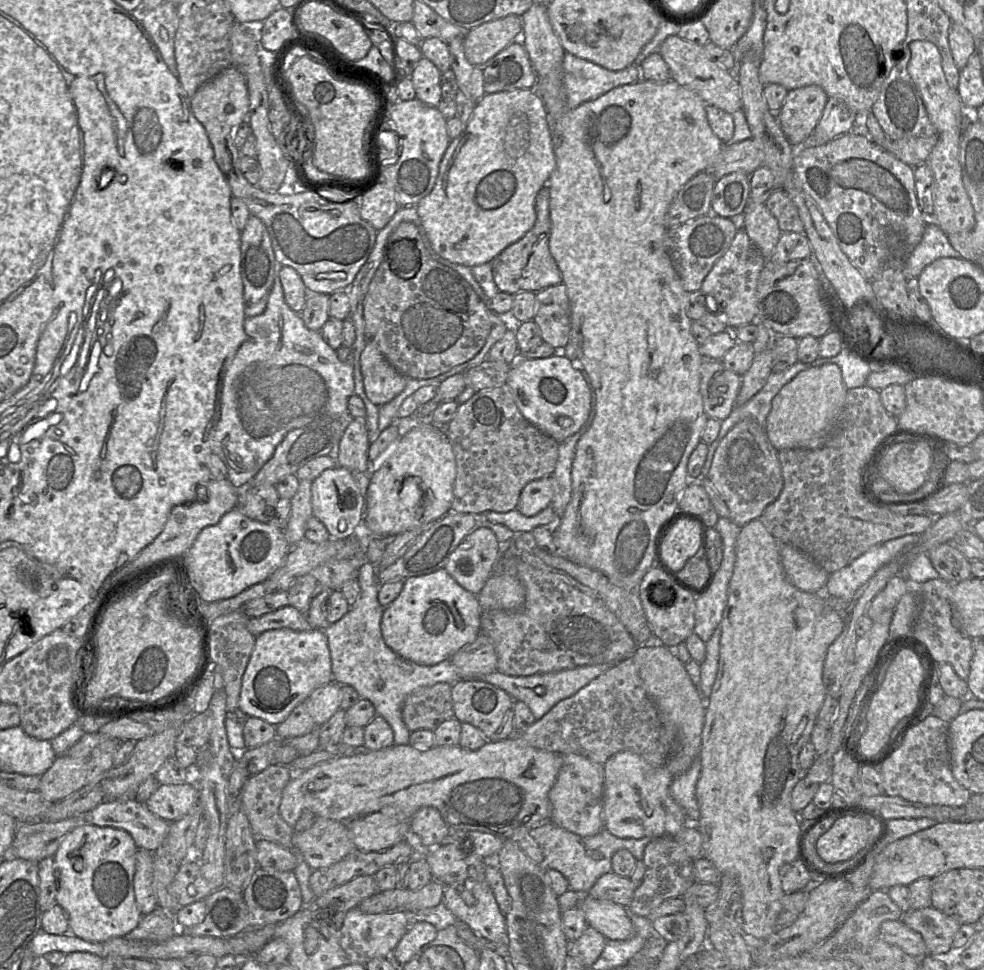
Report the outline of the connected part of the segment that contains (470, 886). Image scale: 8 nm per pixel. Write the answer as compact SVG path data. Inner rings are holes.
M465 880L455 885L445 886L443 906L458 922L467 924L476 934L495 943L507 943L506 920L500 911L489 884L483 881Z

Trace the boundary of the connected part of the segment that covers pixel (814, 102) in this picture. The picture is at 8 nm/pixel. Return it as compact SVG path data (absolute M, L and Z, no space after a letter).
M818 85L788 91L777 118L783 133L795 148L807 145L807 139L819 122L828 99Z

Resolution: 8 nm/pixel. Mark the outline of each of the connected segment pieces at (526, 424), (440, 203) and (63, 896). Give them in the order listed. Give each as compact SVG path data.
M506 383L478 391L459 405L455 415L446 425L445 433L456 462L450 512L481 515L487 511L503 513L516 509L524 486L533 480L551 477L557 464L559 443L524 418Z
M516 89L485 94L476 102L464 131L457 138L450 141L440 162L439 173L432 191L416 205L420 225L430 243L432 251L453 264L463 265L468 268L491 263L506 247L518 241L533 227L536 220L535 197L538 191L546 185L555 166L556 160L548 125L548 113L538 93L534 89Z
M85 824L69 832L61 841L53 859L58 870L56 903L65 911L69 933L90 942L103 943L114 937L124 937L138 925L143 916L137 906L133 876L138 850L132 836L121 829Z

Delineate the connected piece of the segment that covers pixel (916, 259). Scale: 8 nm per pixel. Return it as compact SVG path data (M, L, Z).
M929 220L921 242L906 260L903 274L907 280L917 278L927 265L942 257L961 258L961 255L951 246L941 228Z

